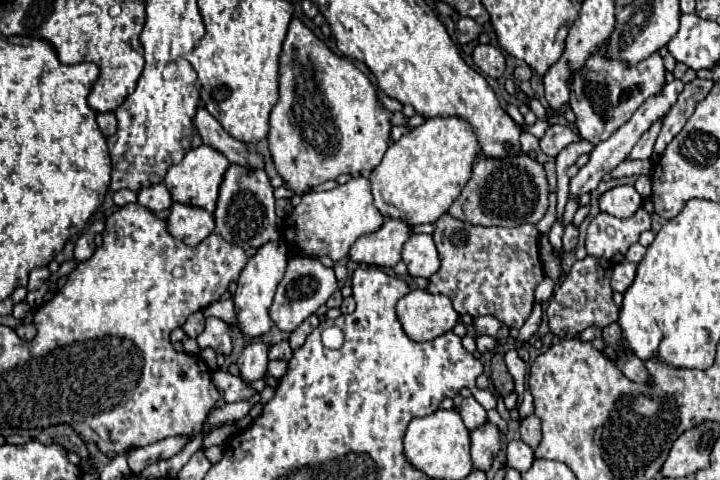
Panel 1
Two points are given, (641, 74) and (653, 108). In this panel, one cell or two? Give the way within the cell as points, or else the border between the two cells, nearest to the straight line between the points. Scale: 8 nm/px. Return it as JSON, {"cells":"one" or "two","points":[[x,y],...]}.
{"cells":"two","points":[[594,145],[608,140],[621,126],[624,126],[631,119],[631,116],[645,103],[645,100],[661,94],[666,82]]}

